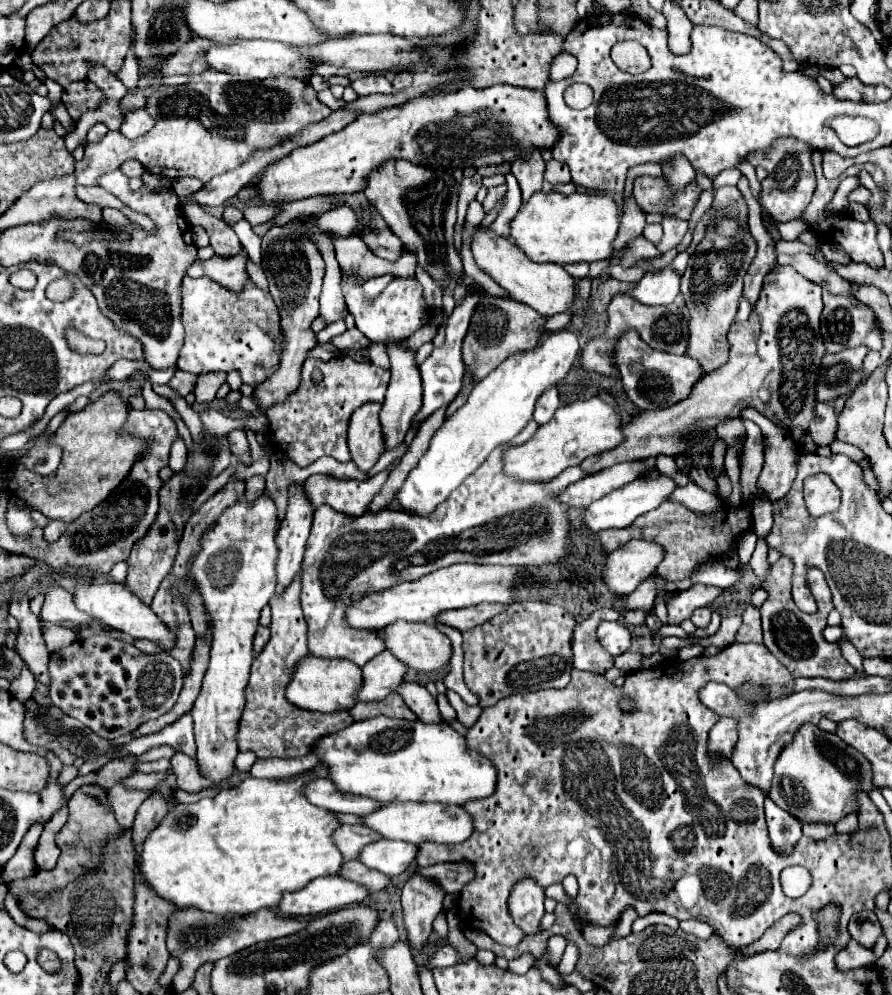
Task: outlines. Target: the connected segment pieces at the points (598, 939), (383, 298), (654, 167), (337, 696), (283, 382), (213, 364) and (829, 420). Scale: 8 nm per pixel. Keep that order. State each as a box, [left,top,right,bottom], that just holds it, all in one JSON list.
[[582,920,620,946],[342,276,428,342],[624,163,662,200],[286,654,362,712],[254,226,324,410],[178,278,264,380],[808,402,836,444]]

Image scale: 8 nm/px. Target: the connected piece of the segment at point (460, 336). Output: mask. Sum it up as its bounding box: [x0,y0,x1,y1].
[414,294,480,424]

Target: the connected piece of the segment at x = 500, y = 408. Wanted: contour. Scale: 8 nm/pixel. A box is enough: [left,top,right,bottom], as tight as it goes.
[394,330,578,516]

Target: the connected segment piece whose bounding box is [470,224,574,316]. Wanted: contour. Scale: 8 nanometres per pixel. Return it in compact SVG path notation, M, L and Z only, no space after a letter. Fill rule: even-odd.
M482 224L472 230L470 250L476 264L492 280L496 280L516 302L528 304L544 316L554 316L570 308L574 298L574 278L560 264L552 264L552 262L538 264L528 260L524 252L520 252L520 248L516 248L508 238L496 236L496 232L492 232L490 226L482 226Z

